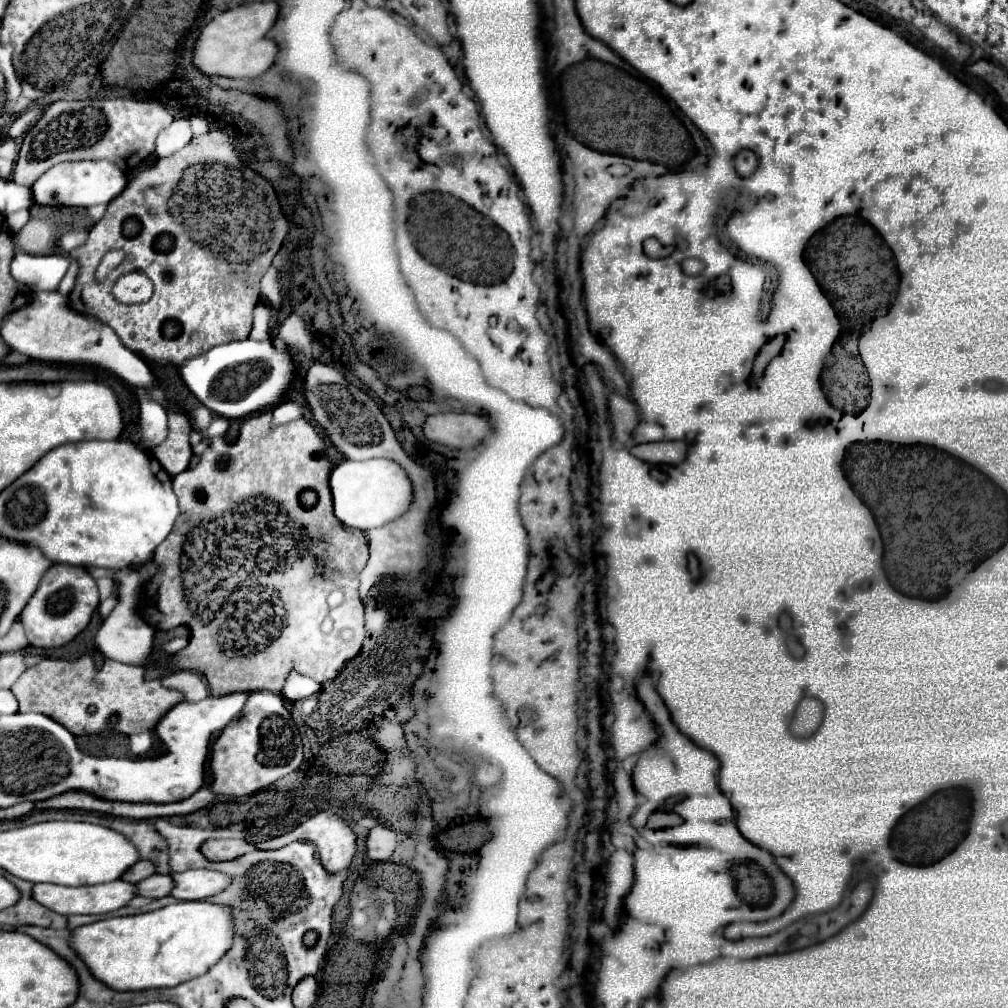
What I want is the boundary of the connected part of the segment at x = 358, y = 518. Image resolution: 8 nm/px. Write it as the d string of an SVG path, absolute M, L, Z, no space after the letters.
M345 460L335 466L331 472L331 492L333 492L333 502L335 502L335 516L351 528L359 530L371 530L389 524L391 520L397 520L411 508L413 500L413 484L399 468L399 464L391 460L363 460L363 462L351 462Z

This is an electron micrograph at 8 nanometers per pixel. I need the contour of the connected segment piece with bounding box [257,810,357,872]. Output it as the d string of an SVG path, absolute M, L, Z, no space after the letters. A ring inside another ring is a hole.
M321 810L293 832L257 844L259 850L276 850L293 840L311 840L317 844L321 862L329 872L343 870L343 844L357 844L357 834L335 812Z

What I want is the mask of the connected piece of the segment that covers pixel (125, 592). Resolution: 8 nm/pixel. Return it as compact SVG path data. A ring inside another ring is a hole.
M87 568L87 572L95 578L101 576L109 576L119 584L119 604L117 608L109 614L109 618L103 622L103 626L99 628L97 636L95 636L95 648L101 650L107 658L117 660L117 662L125 662L131 666L145 666L151 662L153 650L155 650L155 630L145 624L137 614L137 598L139 598L139 574L135 568L127 568L127 570L119 570L119 572L111 572L111 570L103 570L103 568Z

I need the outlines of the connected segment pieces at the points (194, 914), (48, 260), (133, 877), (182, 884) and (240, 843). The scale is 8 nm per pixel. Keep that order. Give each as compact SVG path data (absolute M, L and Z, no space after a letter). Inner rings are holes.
M175 902L165 908L99 920L73 930L71 944L91 974L113 990L179 986L213 968L235 938L231 910L211 902Z
M15 254L11 262L11 276L29 286L31 290L53 292L59 280L65 276L69 268L69 258L51 254L51 256L31 256L31 254Z
M139 860L133 868L129 868L129 870L123 874L123 880L137 884L137 882L141 882L141 880L153 876L153 874L157 874L157 872L155 872L155 864L151 864L151 860Z
M187 870L181 874L171 874L175 888L171 896L177 900L205 900L223 892L231 884L231 878L215 870Z
M207 840L201 846L201 852L209 860L231 860L231 858L243 856L253 850L257 850L257 848L249 840Z

